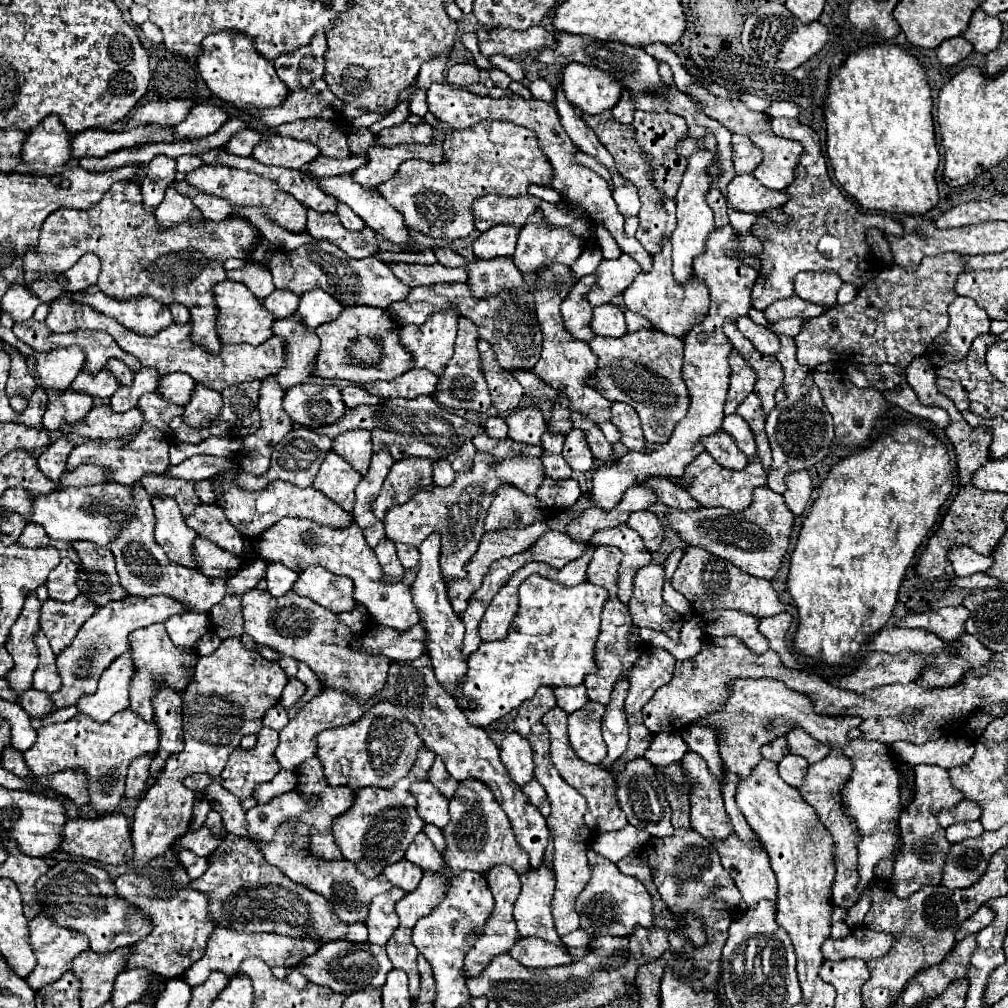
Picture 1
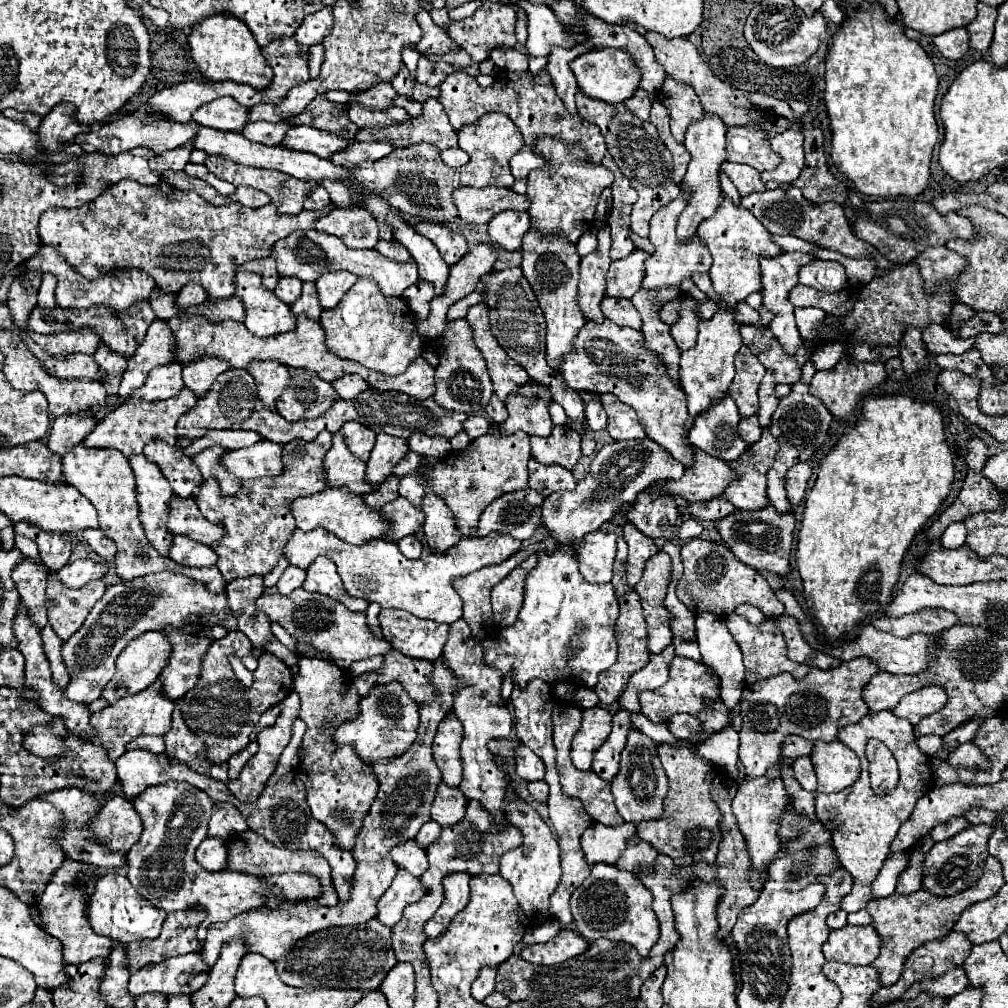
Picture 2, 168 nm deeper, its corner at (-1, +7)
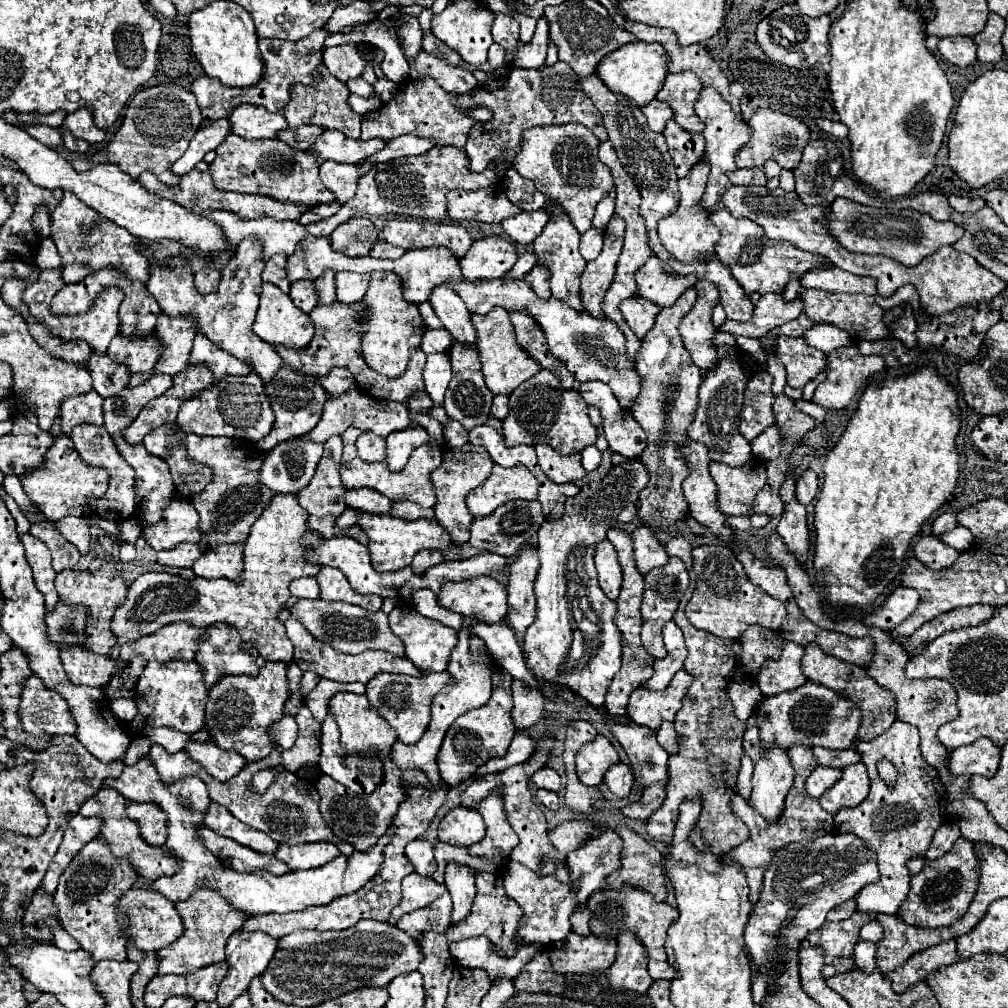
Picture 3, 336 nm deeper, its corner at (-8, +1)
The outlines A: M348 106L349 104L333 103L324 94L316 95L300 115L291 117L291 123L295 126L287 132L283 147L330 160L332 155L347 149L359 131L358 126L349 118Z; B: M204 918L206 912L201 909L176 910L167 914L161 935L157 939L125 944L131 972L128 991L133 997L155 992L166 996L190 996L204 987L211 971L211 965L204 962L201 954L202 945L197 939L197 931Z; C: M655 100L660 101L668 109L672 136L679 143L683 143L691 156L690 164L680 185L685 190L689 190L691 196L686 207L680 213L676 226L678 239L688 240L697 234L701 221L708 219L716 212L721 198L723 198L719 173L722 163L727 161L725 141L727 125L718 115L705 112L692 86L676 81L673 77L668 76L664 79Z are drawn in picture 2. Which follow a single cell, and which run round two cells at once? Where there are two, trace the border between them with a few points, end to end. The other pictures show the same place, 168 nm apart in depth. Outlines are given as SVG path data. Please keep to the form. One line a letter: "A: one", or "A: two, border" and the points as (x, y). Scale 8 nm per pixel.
A: two, border (295, 126), (297, 124), (305, 124), (352, 140)
B: two, border (200, 952), (187, 952), (171, 956), (161, 962), (142, 966), (131, 974)
C: two, border (704, 111), (701, 117), (693, 119), (687, 125), (683, 142)

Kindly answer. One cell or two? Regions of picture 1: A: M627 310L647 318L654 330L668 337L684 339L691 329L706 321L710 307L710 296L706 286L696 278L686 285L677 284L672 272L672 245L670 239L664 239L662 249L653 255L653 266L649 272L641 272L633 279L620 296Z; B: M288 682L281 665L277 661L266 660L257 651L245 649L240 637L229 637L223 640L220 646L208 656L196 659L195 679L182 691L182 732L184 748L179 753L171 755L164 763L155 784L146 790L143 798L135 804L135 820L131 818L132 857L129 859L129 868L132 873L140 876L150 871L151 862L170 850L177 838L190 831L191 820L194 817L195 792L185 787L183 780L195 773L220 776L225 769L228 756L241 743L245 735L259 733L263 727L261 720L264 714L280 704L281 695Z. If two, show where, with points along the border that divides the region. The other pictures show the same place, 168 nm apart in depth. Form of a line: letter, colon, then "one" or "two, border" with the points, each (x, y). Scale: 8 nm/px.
A: one
B: one

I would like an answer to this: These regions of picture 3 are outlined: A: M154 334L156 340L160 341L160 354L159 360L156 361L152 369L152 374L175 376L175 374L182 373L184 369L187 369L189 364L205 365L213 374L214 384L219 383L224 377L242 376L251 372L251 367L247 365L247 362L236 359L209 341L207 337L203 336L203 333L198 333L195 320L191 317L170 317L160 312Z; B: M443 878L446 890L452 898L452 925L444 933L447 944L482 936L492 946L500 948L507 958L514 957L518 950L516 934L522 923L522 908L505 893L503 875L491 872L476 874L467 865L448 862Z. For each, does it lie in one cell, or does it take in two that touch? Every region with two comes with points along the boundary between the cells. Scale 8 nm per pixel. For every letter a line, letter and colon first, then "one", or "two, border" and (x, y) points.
A: two, border (197, 331), (189, 351), (188, 361), (190, 363)
B: two, border (476, 874), (475, 896), (470, 911), (462, 919), (452, 924)

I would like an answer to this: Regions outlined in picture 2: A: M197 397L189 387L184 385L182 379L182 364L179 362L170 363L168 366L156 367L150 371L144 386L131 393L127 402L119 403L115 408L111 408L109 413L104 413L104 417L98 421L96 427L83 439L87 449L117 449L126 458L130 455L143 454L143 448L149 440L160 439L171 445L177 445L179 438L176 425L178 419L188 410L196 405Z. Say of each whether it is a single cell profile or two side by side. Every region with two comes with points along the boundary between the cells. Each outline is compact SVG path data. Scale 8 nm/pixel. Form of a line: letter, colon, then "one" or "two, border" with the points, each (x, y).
A: two, border (185, 386), (182, 386), (177, 393), (168, 398), (150, 401), (128, 401)

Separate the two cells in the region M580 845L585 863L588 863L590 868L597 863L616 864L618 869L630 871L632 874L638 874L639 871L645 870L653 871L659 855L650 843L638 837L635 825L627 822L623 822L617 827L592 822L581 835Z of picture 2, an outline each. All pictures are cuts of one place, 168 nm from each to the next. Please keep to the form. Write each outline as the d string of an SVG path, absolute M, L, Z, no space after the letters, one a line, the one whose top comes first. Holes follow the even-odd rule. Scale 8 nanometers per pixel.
M592 822L581 835L581 851L589 867L597 863L614 865L622 855L629 837L637 834L635 825L623 822L617 827Z
M634 834L629 837L622 855L616 862L616 867L620 870L630 871L632 874L638 874L639 871L653 871L657 863L658 851Z

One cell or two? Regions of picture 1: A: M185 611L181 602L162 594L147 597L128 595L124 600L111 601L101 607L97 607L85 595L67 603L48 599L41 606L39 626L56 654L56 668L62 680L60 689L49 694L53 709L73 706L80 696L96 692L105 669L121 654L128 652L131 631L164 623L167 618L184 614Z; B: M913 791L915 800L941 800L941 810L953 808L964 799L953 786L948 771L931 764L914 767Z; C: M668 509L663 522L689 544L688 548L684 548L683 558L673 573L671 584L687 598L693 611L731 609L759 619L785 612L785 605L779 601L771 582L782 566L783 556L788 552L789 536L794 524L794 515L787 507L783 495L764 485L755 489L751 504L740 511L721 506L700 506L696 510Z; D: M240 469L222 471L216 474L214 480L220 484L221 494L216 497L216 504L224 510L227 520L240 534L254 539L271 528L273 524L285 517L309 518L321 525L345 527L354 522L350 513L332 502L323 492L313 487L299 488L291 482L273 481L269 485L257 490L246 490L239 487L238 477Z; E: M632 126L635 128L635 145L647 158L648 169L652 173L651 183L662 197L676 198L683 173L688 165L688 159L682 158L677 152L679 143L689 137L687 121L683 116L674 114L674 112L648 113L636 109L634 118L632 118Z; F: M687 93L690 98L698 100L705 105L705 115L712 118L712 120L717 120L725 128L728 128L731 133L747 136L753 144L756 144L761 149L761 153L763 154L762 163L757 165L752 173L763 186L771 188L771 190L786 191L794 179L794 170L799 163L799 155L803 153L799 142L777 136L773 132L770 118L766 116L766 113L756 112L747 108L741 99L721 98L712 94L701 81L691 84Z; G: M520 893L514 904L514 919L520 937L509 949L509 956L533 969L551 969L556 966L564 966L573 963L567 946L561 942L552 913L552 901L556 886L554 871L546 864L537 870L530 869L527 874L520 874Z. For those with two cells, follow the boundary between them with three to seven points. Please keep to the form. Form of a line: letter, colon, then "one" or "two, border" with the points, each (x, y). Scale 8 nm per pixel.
A: two, border (98, 607), (78, 628), (70, 642), (56, 655)
B: one
C: two, border (689, 547), (704, 549), (730, 561), (745, 572), (770, 581)
D: one
E: one
F: one
G: two, border (520, 937), (540, 937), (560, 945), (566, 950)

